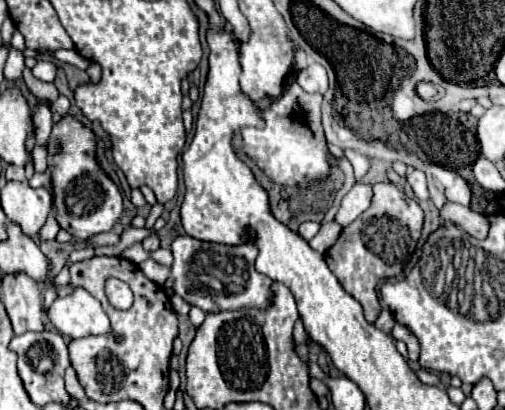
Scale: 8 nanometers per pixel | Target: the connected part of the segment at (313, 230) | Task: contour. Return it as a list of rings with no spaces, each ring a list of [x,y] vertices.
[[[306,221],[306,223],[302,223],[302,225],[300,225],[298,235],[300,235],[304,241],[310,241],[310,239],[318,233],[318,229],[320,229],[320,225],[318,225],[318,223],[314,223],[314,221]]]

